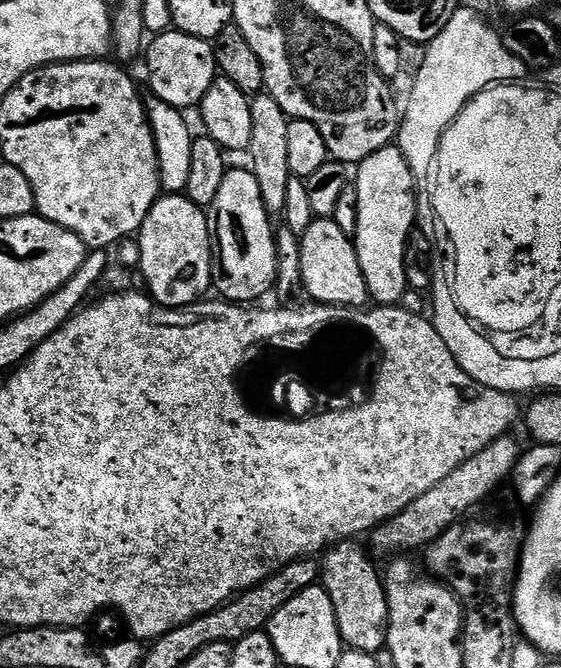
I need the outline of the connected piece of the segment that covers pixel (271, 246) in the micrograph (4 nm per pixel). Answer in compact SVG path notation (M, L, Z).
M229 167L214 202L206 210L206 215L212 243L212 288L220 291L225 301L241 306L249 302L263 301L260 299L267 292L269 295L276 286L276 237L273 221L262 202L262 190L258 190L258 178L254 178L254 174L247 167Z

